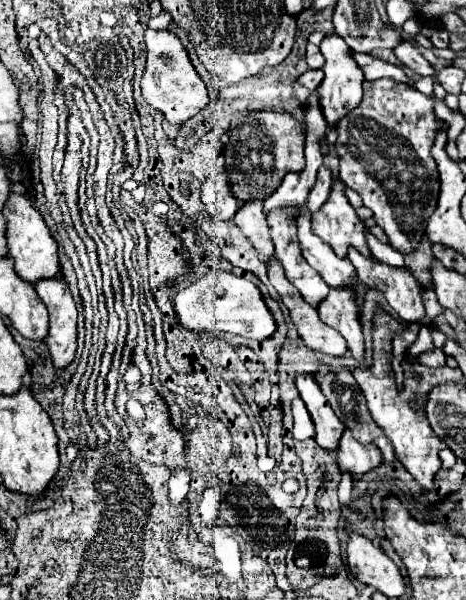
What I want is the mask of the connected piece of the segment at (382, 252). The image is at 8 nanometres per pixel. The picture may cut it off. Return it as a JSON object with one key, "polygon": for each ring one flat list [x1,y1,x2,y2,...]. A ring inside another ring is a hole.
{"polygon":[[367,226,364,228,364,235,366,237,371,253,377,260,385,262,385,264,389,264,390,266,405,266,404,256,393,249,390,245,379,242,379,240,377,240,370,233,369,227]]}

